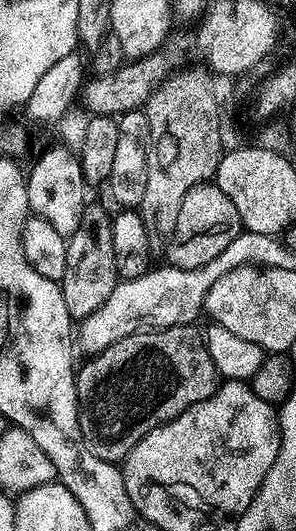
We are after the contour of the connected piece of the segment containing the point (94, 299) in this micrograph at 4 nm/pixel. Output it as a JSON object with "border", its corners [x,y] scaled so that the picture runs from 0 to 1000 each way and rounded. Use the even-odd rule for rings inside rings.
{"border":[[[311,379],[284,388],[274,422],[260,422],[260,437],[226,450],[220,475],[220,520],[206,533],[220,557],[220,580],[233,580],[233,595],[247,603],[297,599],[355,565],[368,565],[368,550],[409,529],[395,512],[395,490],[382,490],[382,409],[341,382]]]}

